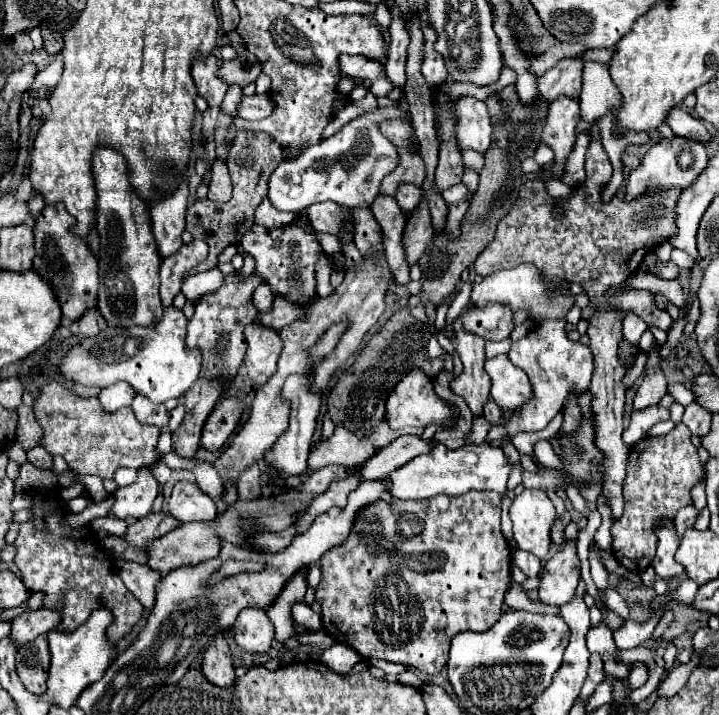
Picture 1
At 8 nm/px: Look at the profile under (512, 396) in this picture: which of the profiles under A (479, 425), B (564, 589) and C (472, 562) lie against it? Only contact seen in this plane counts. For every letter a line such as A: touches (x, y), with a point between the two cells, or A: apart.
A: apart
B: apart
C: apart

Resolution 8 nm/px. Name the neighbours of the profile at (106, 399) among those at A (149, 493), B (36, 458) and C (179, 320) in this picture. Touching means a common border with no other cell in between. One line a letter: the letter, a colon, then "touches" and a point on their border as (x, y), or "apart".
A: apart
B: apart
C: touches (124, 381)

